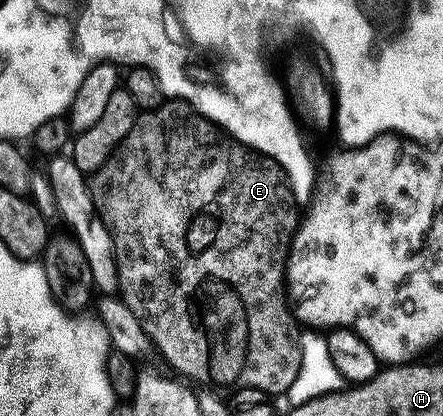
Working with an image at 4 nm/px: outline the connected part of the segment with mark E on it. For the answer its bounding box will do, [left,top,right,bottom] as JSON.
[89,100,303,396]

